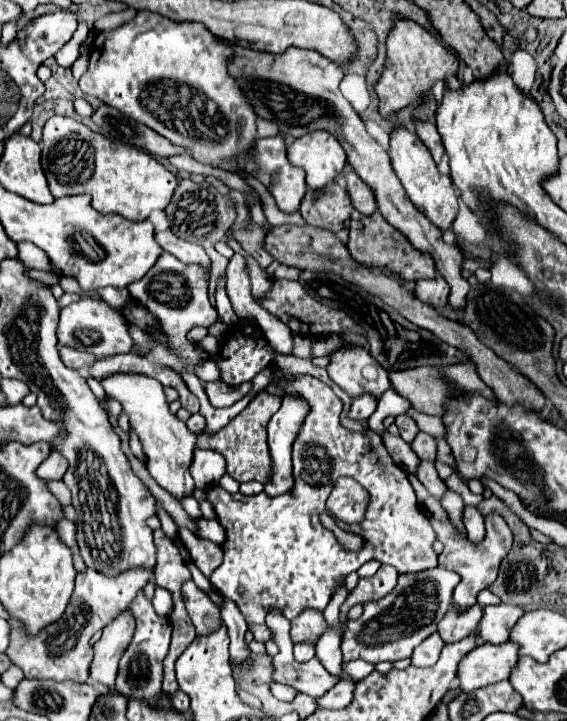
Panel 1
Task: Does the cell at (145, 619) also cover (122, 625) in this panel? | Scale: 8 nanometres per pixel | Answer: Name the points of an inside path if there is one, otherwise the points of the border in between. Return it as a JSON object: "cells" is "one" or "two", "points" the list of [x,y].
{"cells":"two","points":[[115,692],[115,680],[118,674],[119,662],[129,642],[132,640],[135,629],[134,618],[127,610]]}

